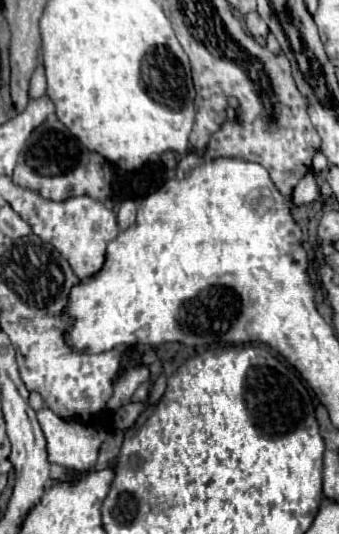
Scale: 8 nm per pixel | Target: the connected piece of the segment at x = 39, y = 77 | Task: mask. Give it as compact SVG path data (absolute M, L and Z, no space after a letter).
M39 65L31 77L31 87L29 87L29 97L41 97L45 95L47 83L45 83L45 69L43 65Z

